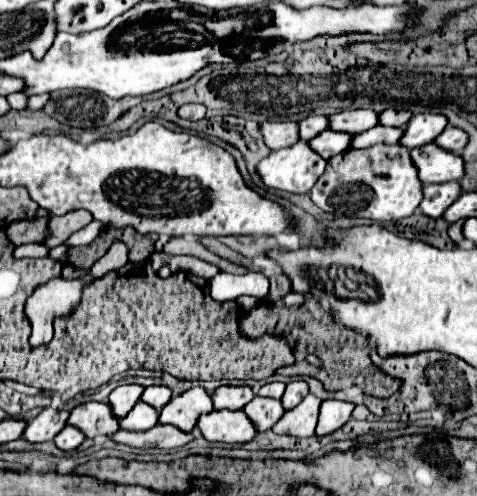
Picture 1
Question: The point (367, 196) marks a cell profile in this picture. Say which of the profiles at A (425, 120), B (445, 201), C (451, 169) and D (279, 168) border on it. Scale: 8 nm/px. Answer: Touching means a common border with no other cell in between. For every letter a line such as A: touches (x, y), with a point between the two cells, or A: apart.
A: touches (405, 146)
B: touches (422, 198)
C: touches (415, 168)
D: touches (319, 177)

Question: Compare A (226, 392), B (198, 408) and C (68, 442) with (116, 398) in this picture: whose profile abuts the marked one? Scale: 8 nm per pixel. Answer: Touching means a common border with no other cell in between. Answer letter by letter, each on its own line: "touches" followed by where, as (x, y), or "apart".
A: apart
B: apart
C: apart

